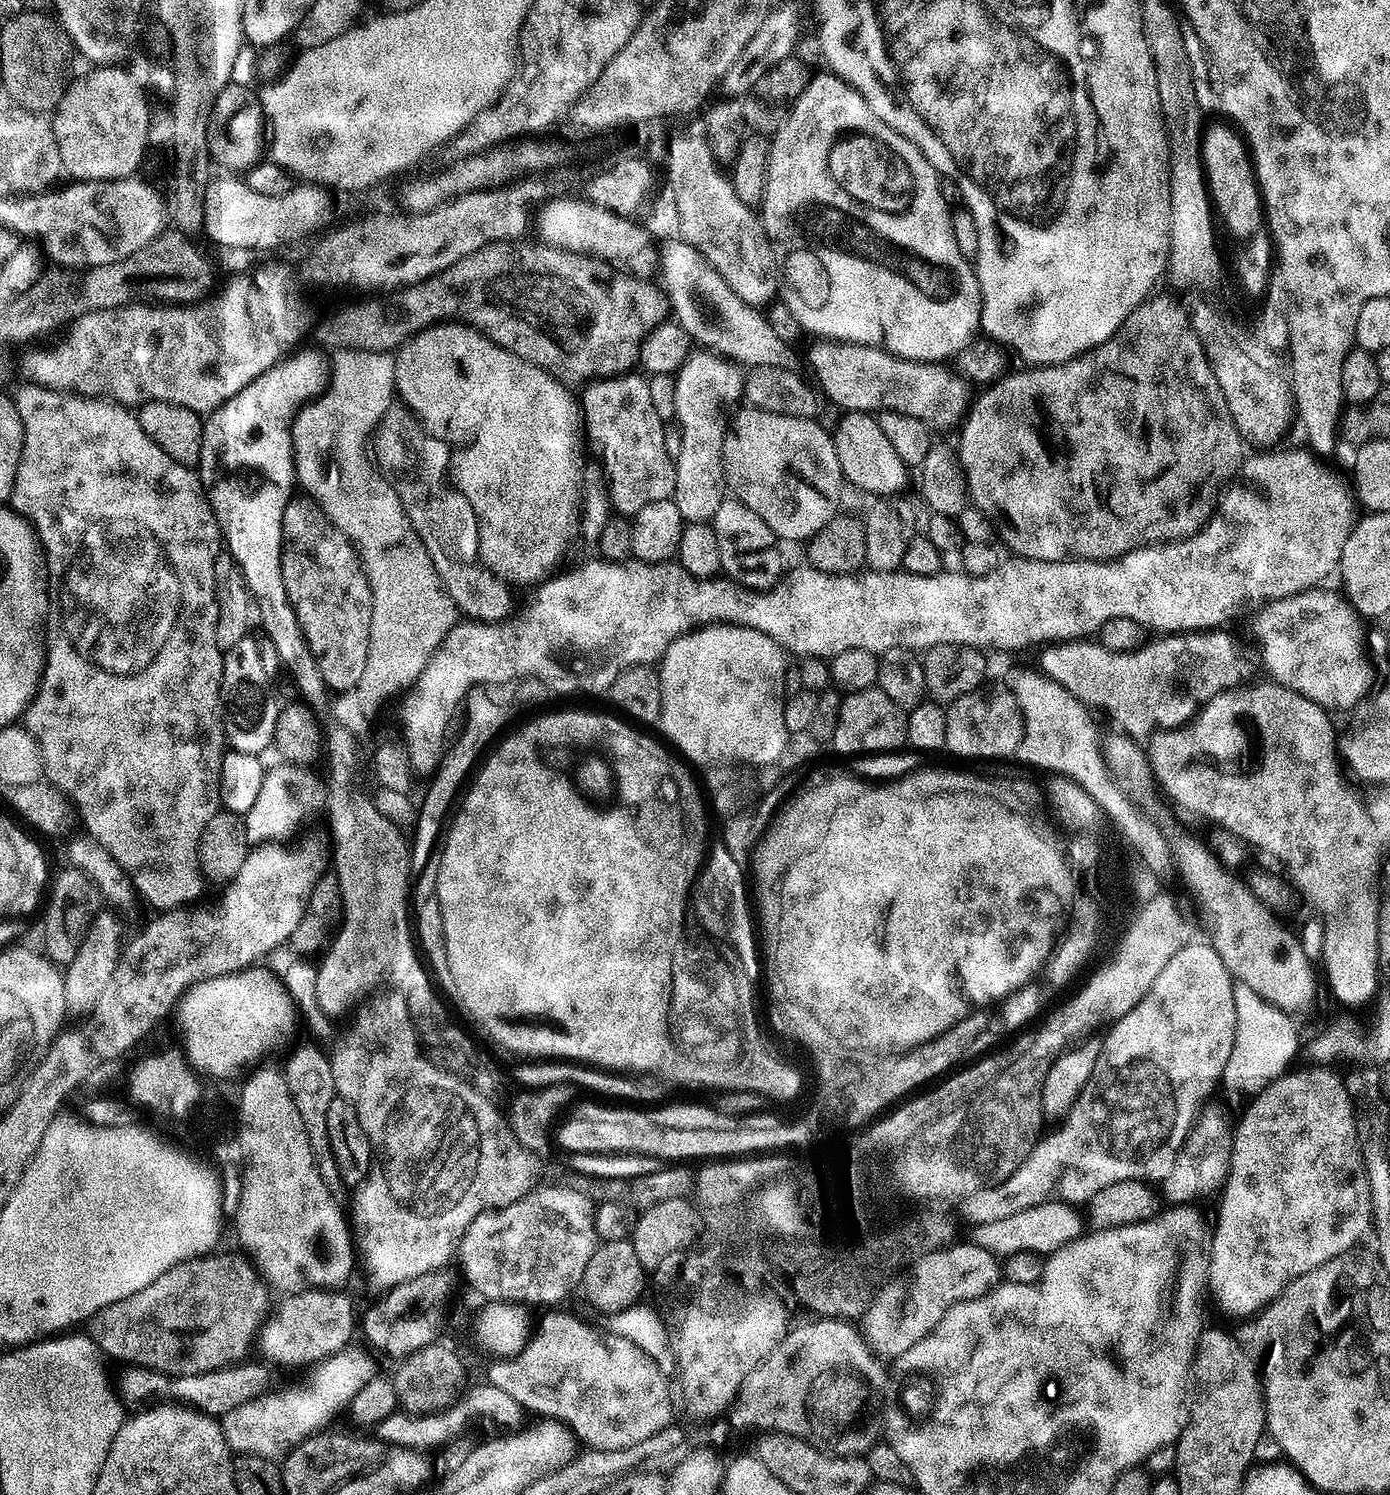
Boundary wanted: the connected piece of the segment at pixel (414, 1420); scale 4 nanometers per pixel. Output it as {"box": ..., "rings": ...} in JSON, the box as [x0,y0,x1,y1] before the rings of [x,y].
{"box":[375,1382,526,1448],"rings":[[[481,1382],[471,1388],[472,1385],[451,1408],[439,1413],[435,1418],[417,1418],[413,1413],[403,1410],[391,1412],[389,1416],[375,1425],[375,1435],[385,1444],[396,1444],[400,1448],[406,1448],[417,1443],[415,1440],[419,1432],[425,1432],[426,1435],[432,1436],[434,1443],[440,1444],[447,1436],[458,1435],[471,1420],[476,1420],[479,1416],[485,1416],[486,1419],[493,1420],[496,1424],[516,1424],[523,1416],[526,1416],[520,1404],[510,1398],[505,1391],[498,1390],[497,1386]]]}

